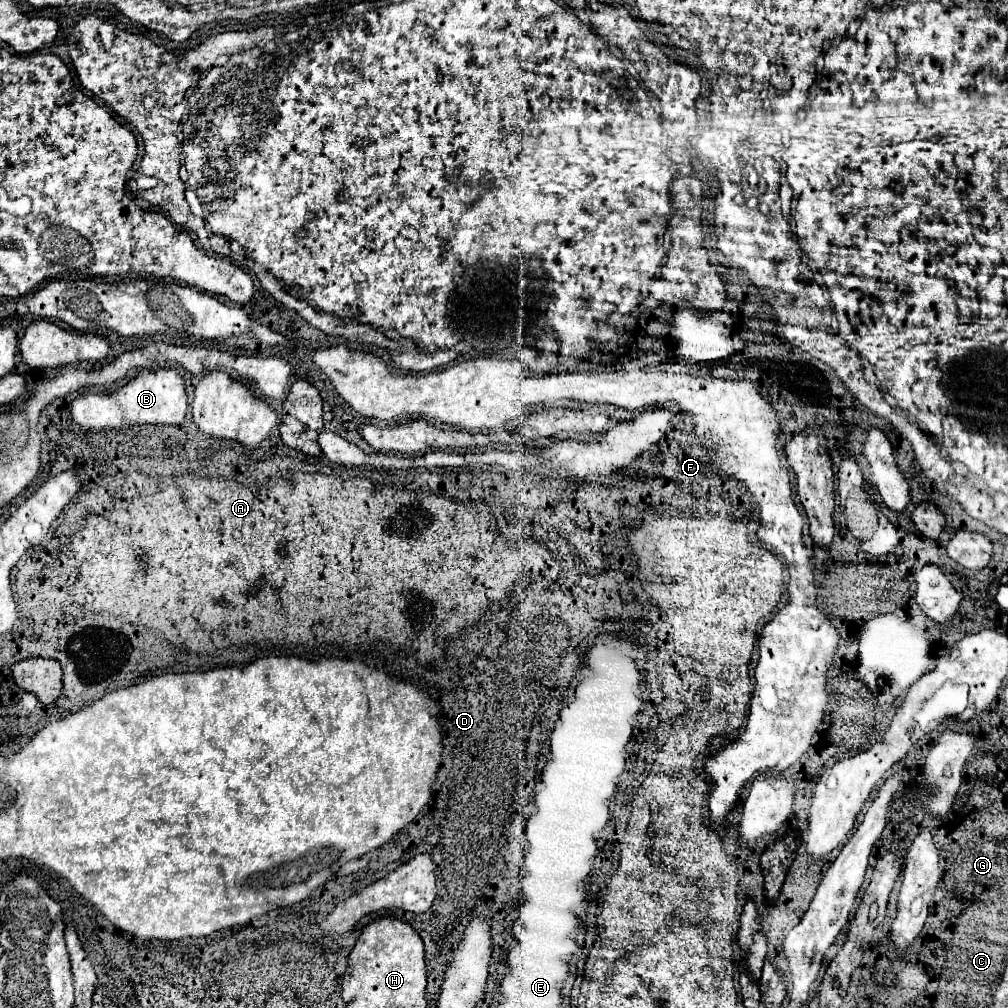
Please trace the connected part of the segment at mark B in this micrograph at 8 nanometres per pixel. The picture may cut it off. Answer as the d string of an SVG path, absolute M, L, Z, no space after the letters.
M170 370L142 372L134 380L130 380L120 392L112 396L104 394L82 394L72 402L72 420L86 432L102 432L116 430L124 424L142 426L142 424L164 424L164 426L180 426L186 416L186 388L184 378Z

